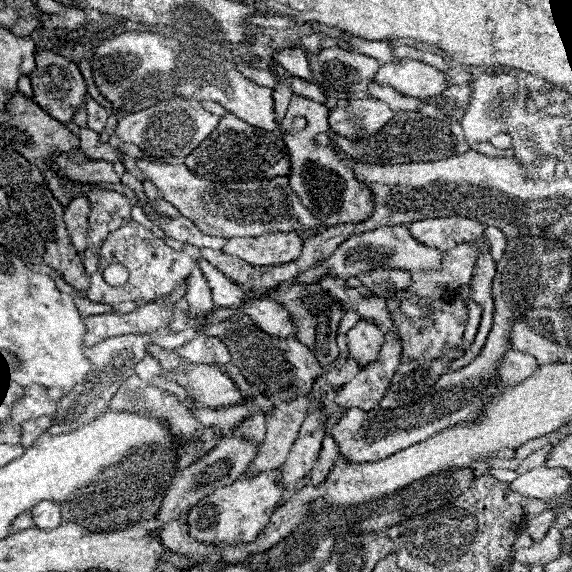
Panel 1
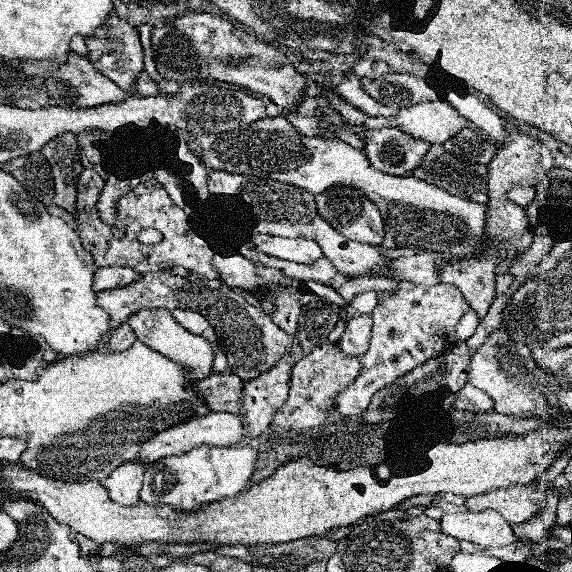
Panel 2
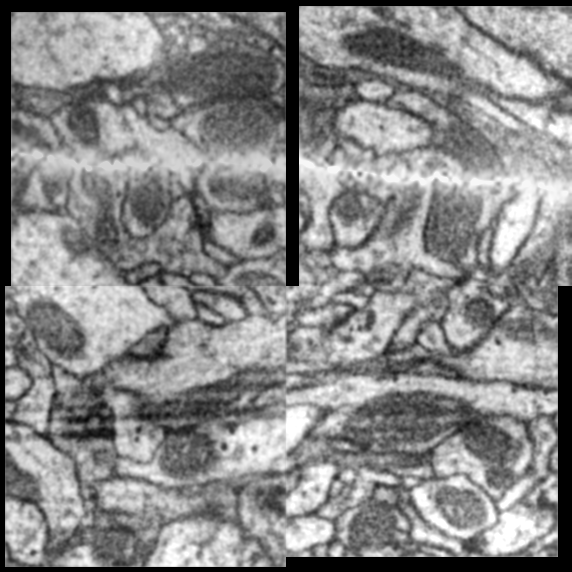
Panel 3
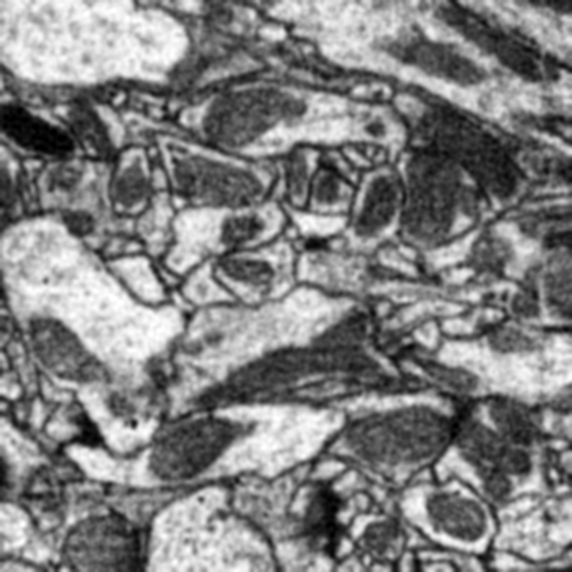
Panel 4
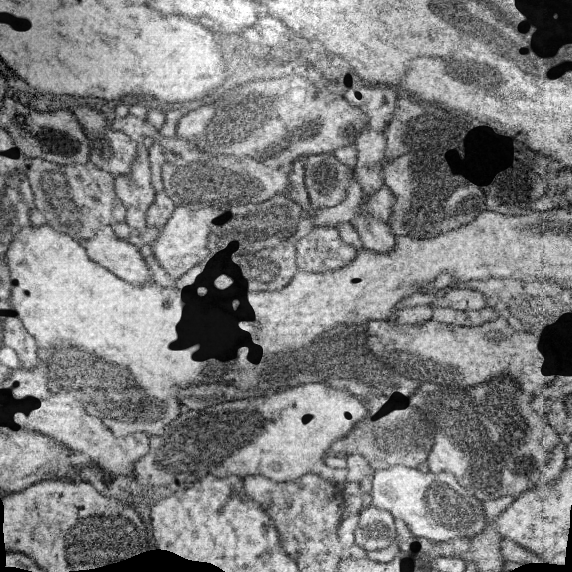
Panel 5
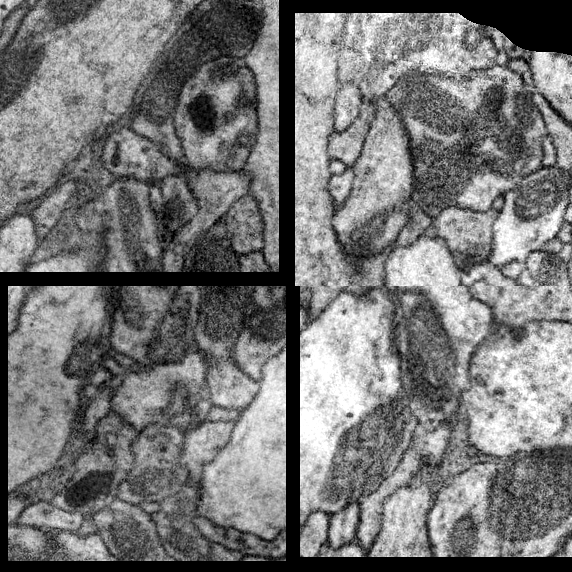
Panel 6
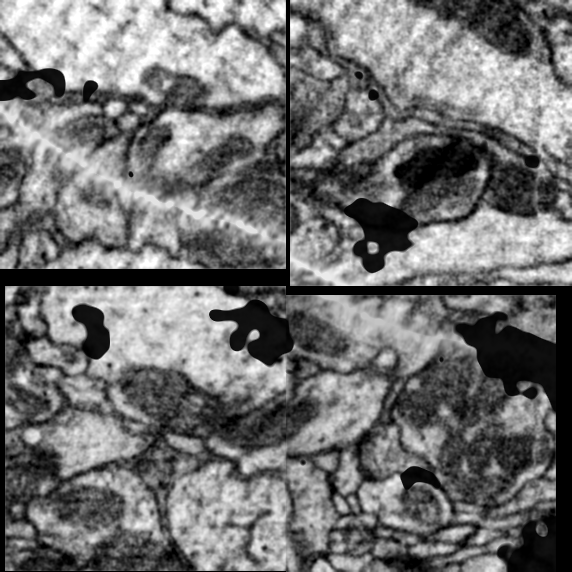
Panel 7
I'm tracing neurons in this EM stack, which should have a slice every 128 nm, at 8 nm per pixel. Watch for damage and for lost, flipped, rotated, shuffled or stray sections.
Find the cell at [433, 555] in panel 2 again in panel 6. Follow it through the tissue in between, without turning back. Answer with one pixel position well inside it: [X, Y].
[551, 269]

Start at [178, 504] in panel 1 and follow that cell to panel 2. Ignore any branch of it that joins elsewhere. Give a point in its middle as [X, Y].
[218, 429]

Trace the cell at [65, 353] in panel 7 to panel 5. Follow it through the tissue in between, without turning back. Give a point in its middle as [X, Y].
[7, 356]

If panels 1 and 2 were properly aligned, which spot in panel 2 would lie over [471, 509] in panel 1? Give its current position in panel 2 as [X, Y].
[414, 546]

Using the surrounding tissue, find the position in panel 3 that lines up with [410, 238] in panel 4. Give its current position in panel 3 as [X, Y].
[431, 245]

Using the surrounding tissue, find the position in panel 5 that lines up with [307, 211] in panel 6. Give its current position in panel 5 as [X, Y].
[374, 278]

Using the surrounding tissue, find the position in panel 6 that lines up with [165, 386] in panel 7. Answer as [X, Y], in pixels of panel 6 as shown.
[365, 424]

